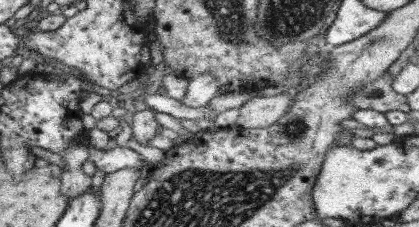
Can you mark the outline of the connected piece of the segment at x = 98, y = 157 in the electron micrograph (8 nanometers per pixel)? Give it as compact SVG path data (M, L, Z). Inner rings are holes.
M118 146L116 149L108 149L108 151L88 148L88 152L90 152L88 161L94 163L96 171L104 171L104 173L107 174L129 167L140 170L147 164L146 161L142 159L142 156L127 146Z

